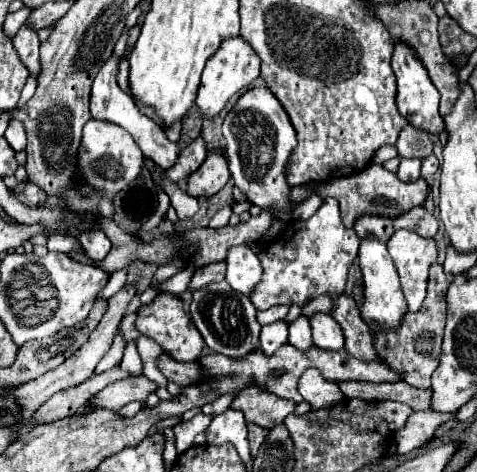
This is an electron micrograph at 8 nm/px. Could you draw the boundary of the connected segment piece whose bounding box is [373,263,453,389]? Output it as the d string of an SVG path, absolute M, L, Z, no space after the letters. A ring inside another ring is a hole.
M439 263L431 265L429 271L429 287L427 297L423 301L423 307L417 313L407 313L401 327L387 333L373 333L377 355L387 361L395 369L395 373L403 373L403 381L407 381L413 387L429 389L431 387L431 375L433 369L439 365L441 357L441 341L443 341L443 329L445 329L445 295L451 285L453 277L443 273L443 267Z

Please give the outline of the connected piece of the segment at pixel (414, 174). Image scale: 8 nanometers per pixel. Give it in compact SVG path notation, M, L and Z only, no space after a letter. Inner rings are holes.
M403 159L397 171L401 181L415 181L421 177L421 159Z

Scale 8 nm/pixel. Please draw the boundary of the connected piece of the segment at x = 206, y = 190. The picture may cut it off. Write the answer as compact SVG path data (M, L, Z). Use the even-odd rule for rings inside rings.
M211 151L205 159L205 163L191 173L187 179L187 195L199 199L199 197L211 197L219 193L225 183L229 181L229 169L227 169L227 159L219 151Z

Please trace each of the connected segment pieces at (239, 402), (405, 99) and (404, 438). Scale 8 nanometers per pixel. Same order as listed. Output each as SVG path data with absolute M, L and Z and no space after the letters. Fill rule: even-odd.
M257 385L241 389L231 405L231 409L237 409L245 415L245 421L251 421L265 429L273 429L275 425L283 423L283 419L293 413L295 407L295 401L279 399L277 395L271 395Z
M395 43L393 55L391 55L391 65L397 77L397 109L403 117L409 119L411 125L415 125L417 129L425 129L427 133L439 135L445 125L443 125L443 117L439 115L439 93L435 89L435 85L431 83L427 69L423 69L423 63L419 61L419 57L415 57L411 53L411 49L407 49L407 45L403 43Z
M415 411L407 419L407 425L395 433L395 443L397 443L395 455L405 455L405 453L411 453L413 449L421 447L427 439L431 439L431 435L437 431L439 425L447 423L456 414L457 412L449 415L449 413L431 413L431 411L419 413L419 411Z

